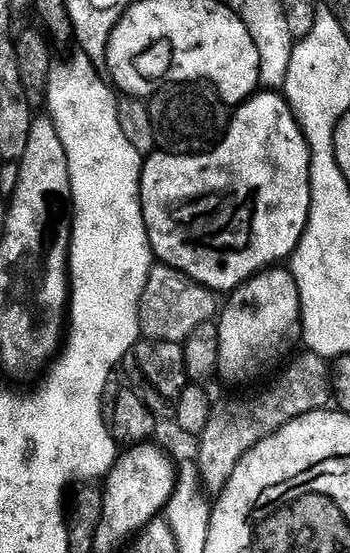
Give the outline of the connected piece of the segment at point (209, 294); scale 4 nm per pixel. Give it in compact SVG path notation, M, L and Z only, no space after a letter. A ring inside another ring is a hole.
M162 263L152 264L140 301L141 334L146 340L186 342L203 323L212 322L224 306L224 296Z

